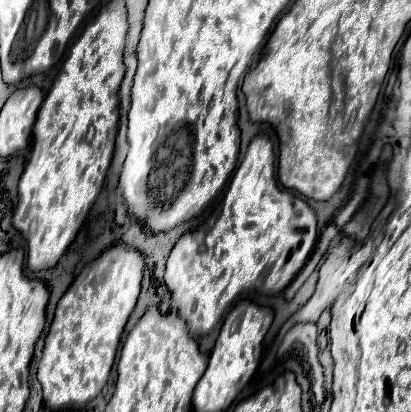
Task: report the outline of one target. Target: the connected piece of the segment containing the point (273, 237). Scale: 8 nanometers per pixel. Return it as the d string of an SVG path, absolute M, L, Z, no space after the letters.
M260 134L256 136L248 152L238 166L238 170L232 176L232 182L228 186L221 208L214 213L207 222L196 232L184 234L176 246L172 248L168 262L166 262L166 286L172 294L170 306L184 318L188 324L190 334L204 336L208 334L230 310L230 306L239 295L248 290L261 276L266 280L266 292L272 296L280 294L292 278L298 274L298 270L306 264L308 256L312 254L316 240L318 240L318 228L316 228L316 214L300 197L289 192L284 192L274 174L274 146L272 142Z

